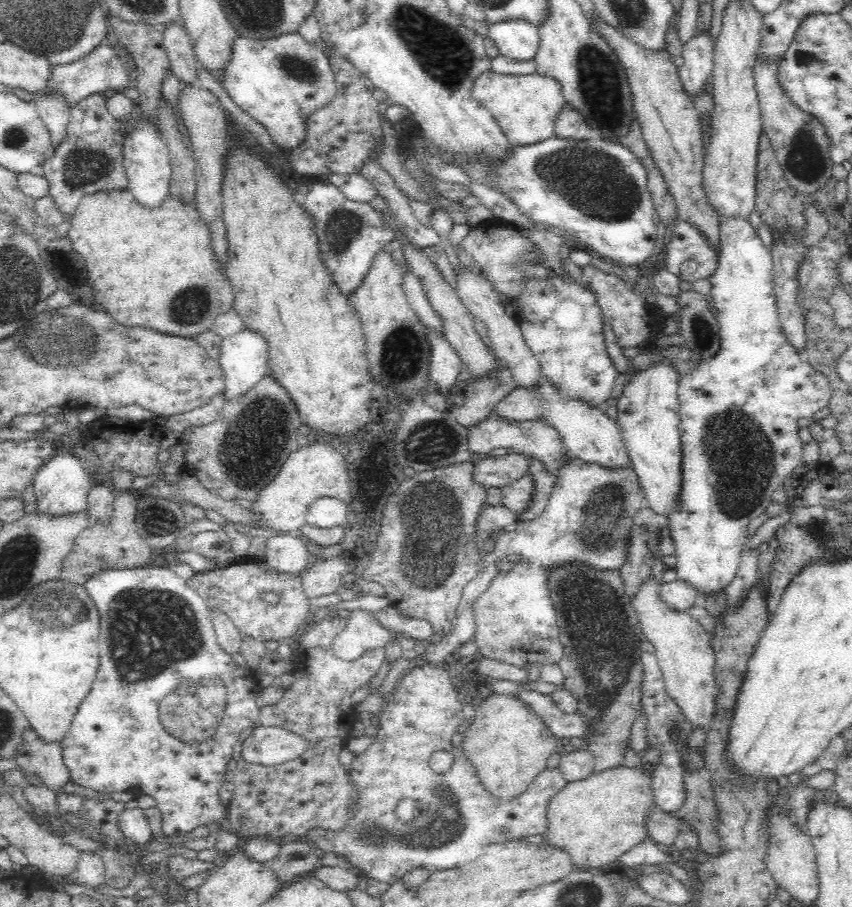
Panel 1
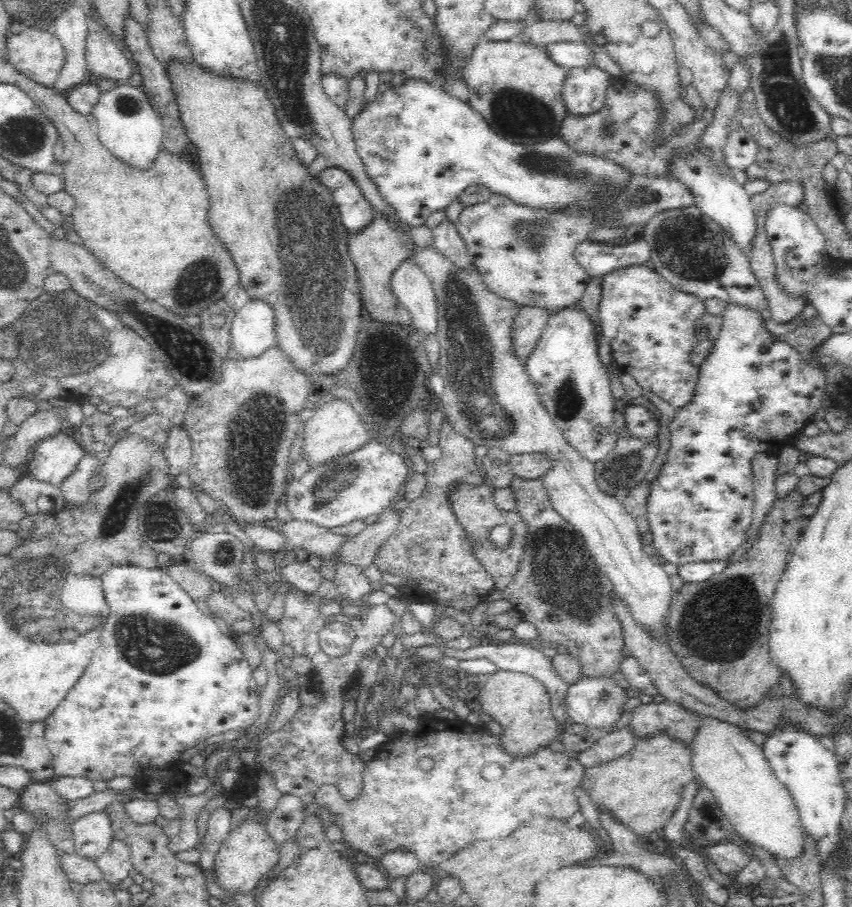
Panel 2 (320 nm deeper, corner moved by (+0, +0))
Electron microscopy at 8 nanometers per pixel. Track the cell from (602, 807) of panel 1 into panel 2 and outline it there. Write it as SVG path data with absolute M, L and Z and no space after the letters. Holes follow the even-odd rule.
M658 732L652 738L636 740L634 748L620 758L604 762L600 766L585 768L580 788L588 792L588 798L599 814L609 814L617 824L625 826L643 841L654 842L659 838L666 821L672 816L684 784L698 782L690 760L691 750L686 742L674 740L667 734Z

